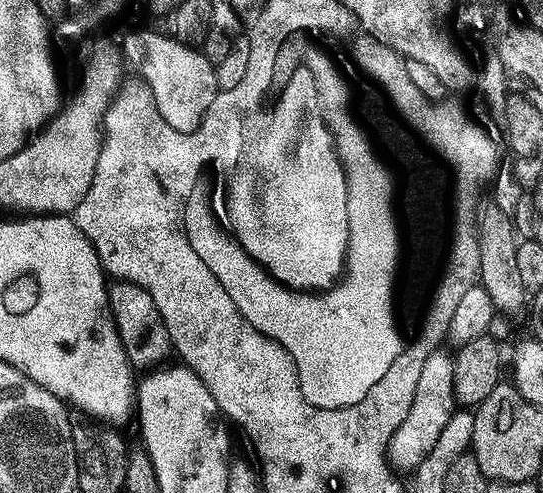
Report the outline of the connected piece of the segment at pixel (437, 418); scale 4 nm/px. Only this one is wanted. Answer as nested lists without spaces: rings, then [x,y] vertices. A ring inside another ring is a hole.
[[[438,349],[433,354],[427,357],[427,361],[423,361],[423,370],[419,373],[419,381],[415,384],[415,397],[413,398],[413,404],[411,409],[407,413],[407,417],[403,417],[403,421],[399,425],[399,429],[393,431],[392,437],[389,438],[389,450],[387,452],[387,462],[390,468],[396,469],[398,472],[405,471],[405,473],[412,473],[414,469],[419,465],[419,461],[423,461],[423,457],[427,457],[427,453],[431,453],[431,445],[435,445],[436,439],[439,438],[439,433],[443,433],[443,425],[447,425],[449,416],[455,407],[455,400],[453,397],[453,355],[447,353],[444,355],[444,350]]]

